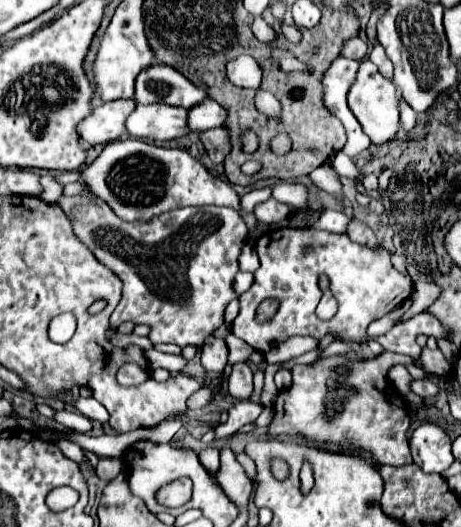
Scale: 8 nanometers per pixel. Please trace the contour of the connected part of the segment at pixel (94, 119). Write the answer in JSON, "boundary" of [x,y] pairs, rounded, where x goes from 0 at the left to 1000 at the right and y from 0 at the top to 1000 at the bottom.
{"boundary":[[[245,190],[228,194],[167,235],[167,254],[193,277],[232,273],[267,258],[271,250],[271,224],[289,213],[293,190]]]}

